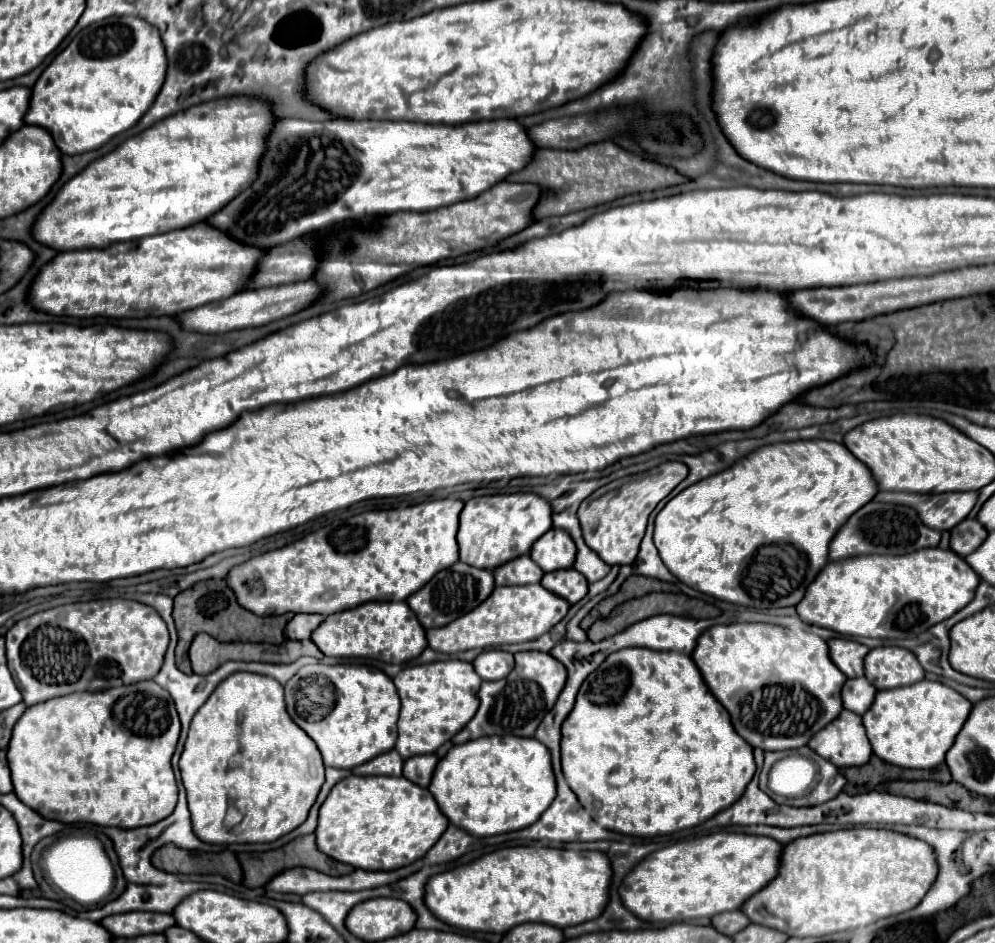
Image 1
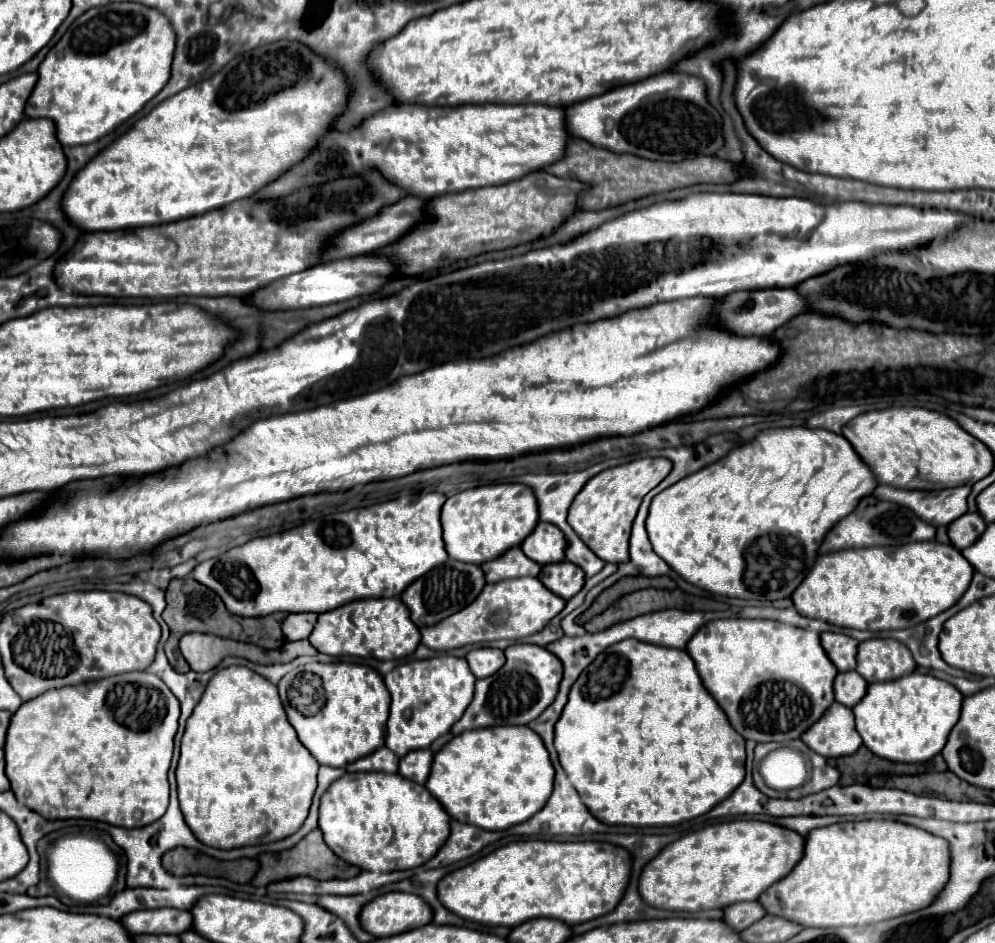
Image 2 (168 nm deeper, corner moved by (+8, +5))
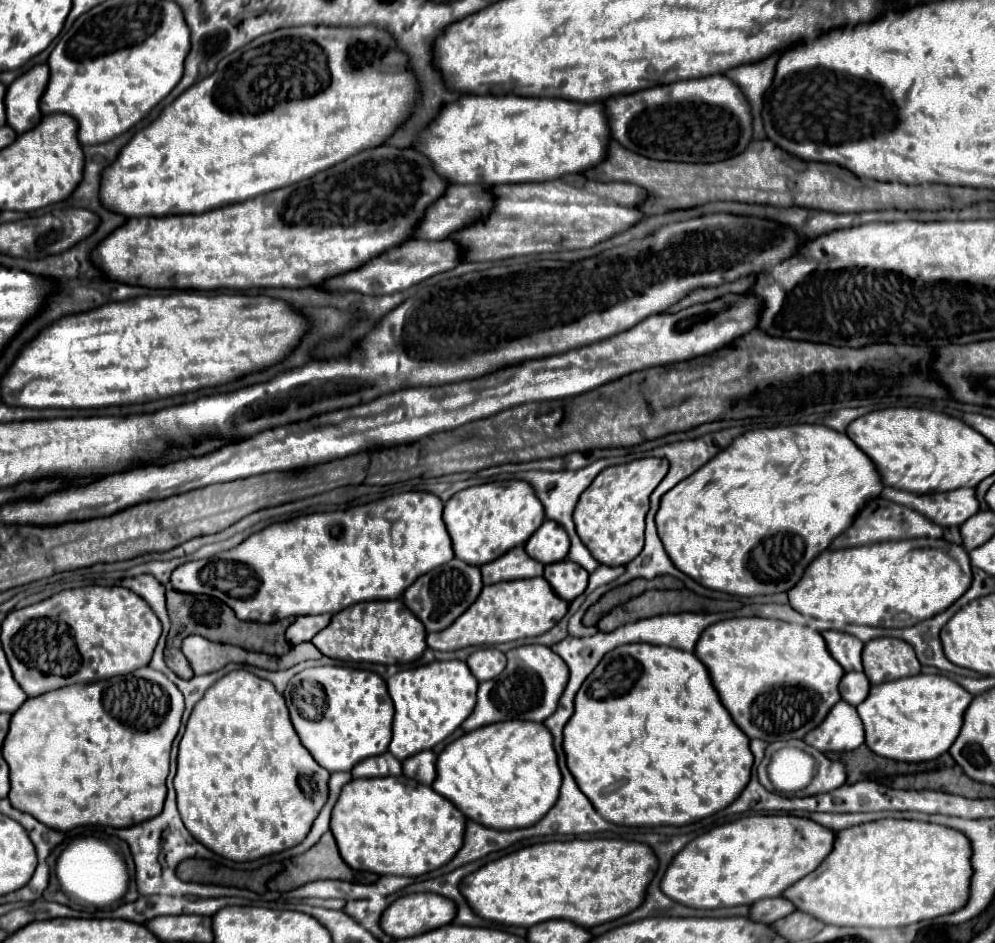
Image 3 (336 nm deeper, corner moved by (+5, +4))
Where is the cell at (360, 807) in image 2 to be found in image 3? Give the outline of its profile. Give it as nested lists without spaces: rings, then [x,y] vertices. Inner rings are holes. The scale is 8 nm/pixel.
[[[405,776],[389,778],[361,778],[351,780],[343,786],[341,796],[331,814],[331,832],[337,838],[341,858],[353,870],[367,870],[375,874],[393,874],[393,876],[423,876],[431,870],[441,868],[453,860],[463,846],[467,818],[457,810],[453,802],[441,798],[431,786],[413,782]]]

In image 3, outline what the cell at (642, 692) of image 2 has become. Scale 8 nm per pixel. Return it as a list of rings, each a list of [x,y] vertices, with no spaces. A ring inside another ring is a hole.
[[[625,644],[625,646],[615,648],[609,654],[605,654],[605,658],[599,662],[599,666],[587,676],[587,680],[579,688],[579,692],[575,696],[575,714],[567,722],[563,736],[565,736],[563,748],[567,754],[567,766],[577,780],[577,786],[591,800],[595,810],[605,820],[619,824],[619,826],[665,826],[665,824],[667,826],[685,826],[685,824],[703,820],[707,816],[713,816],[715,812],[729,806],[741,794],[741,790],[749,782],[751,766],[753,766],[749,738],[745,736],[745,732],[739,730],[739,726],[733,722],[731,714],[721,704],[721,698],[711,684],[707,666],[695,656],[695,652],[685,652],[685,650],[667,648],[667,646]]]

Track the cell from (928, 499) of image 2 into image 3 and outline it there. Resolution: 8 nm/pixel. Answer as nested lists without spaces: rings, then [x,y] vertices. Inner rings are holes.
[[[883,488],[883,498],[901,502],[903,506],[913,506],[929,520],[937,522],[939,526],[961,526],[967,518],[971,518],[979,510],[979,502],[975,498],[975,488],[957,488],[951,492],[937,492],[937,494],[909,494],[893,488]]]

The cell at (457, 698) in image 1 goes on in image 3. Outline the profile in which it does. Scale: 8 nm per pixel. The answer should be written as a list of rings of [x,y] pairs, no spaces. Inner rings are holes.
[[[461,660],[431,662],[393,674],[387,680],[387,690],[395,704],[393,740],[389,744],[389,752],[395,758],[405,760],[445,740],[473,712],[477,686],[479,682],[473,678],[473,674],[469,674],[467,664]]]

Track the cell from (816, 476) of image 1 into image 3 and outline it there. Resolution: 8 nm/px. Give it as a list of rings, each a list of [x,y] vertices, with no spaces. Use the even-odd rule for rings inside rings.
[[[795,424],[795,426],[785,426],[785,428],[761,428],[753,432],[745,432],[743,436],[735,438],[725,450],[721,450],[717,456],[711,458],[709,464],[701,466],[701,470],[693,472],[689,478],[681,480],[673,490],[665,492],[661,498],[659,512],[655,516],[657,522],[657,532],[661,534],[661,542],[665,542],[665,550],[669,558],[673,558],[673,564],[691,576],[695,582],[727,592],[727,594],[737,594],[737,596],[757,596],[757,594],[777,594],[777,592],[787,592],[791,590],[809,562],[819,556],[827,546],[837,538],[841,532],[847,530],[849,524],[853,524],[853,518],[861,512],[861,508],[867,504],[867,500],[877,498],[883,490],[881,478],[873,466],[873,462],[857,450],[853,440],[847,434],[841,434],[837,430],[831,430],[821,424]]]

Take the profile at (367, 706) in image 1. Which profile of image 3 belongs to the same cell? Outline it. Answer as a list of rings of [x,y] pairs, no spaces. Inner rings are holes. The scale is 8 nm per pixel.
[[[345,666],[307,668],[291,678],[285,700],[301,744],[329,772],[351,772],[357,762],[387,752],[395,710],[379,674]]]

